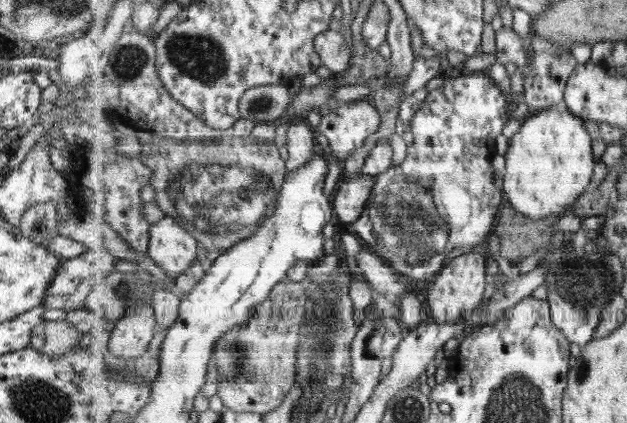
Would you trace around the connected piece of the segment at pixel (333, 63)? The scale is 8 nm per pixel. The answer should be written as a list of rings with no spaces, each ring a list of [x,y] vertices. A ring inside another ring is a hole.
[[[327,30],[320,33],[314,41],[317,53],[320,53],[322,65],[328,68],[334,76],[345,73],[351,58],[351,48],[338,31]]]

